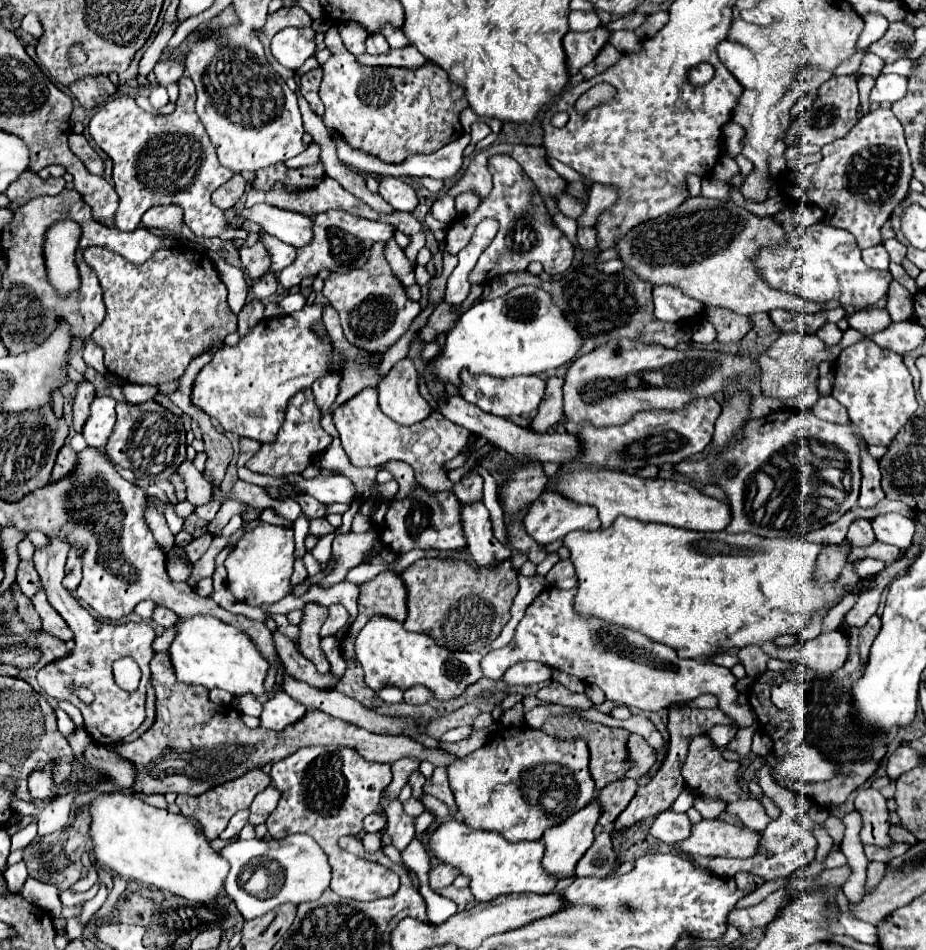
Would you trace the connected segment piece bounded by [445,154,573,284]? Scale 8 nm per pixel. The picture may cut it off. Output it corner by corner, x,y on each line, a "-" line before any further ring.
507,156
491,158
491,174
493,174
493,190
487,198
481,200
473,214
459,216
447,228
445,252
459,254
465,248
465,242
471,238
475,226
483,218
495,218
499,222
499,230
489,248
481,254
477,266
469,274
471,284
485,284
497,276
505,276
511,272
523,272
531,262
541,262
543,270
551,276
563,274
573,262
573,244
559,230
553,230
553,220
545,208
541,194
537,192
531,178
523,172
523,168

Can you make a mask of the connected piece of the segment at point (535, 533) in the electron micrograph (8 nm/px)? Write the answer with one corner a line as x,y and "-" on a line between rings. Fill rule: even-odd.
541,492
539,498
527,510
523,524
525,524
527,534
537,544
551,544
551,542
555,542
555,540
559,540
559,538
563,538
563,536
567,536
569,532
575,532
575,530
599,530
601,528
595,506
585,506
585,504
579,504
579,502
573,502
565,496
561,496
559,492

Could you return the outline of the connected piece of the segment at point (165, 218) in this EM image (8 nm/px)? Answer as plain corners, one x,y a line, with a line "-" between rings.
177,204
153,206
143,214
141,224
153,232
175,232
179,236
183,228
183,210

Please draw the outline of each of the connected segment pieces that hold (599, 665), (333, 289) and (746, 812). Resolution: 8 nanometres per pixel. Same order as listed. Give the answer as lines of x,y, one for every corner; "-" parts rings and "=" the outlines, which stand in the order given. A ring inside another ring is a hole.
547,588
545,592
541,592
531,606
527,608
525,618
521,620
521,624
515,630
513,642
517,642
515,648
505,646
501,650
493,650
491,654
487,654
487,658
483,658
483,674
485,678
491,680
499,680
505,670
509,670
515,662
519,660
539,660
555,670
567,672
577,676
579,680
587,680
589,684
597,684
607,700
613,700
615,704
623,704
629,708
641,708
647,712
659,712
663,708
667,708
669,704
675,702
691,702
701,694
715,694
719,698
719,706
721,710
727,710
727,714
731,714
731,718
735,718
735,722
739,722
739,726
751,726
757,724
757,716
753,714
751,708
743,708
737,706
737,690
735,690
735,676
731,674
731,670
723,668
723,666
715,666
707,660
679,660
675,650
671,650
665,644
653,642
649,638
645,638
641,632
637,630
629,630
623,626
615,626
609,622
603,622
599,618
581,618
579,614
575,614
573,608
573,598
575,598
575,590
559,590
559,588
-
599,630
607,630
613,636
621,638
621,646
625,646
623,650
615,650
615,648
605,648
599,642
=
379,242
379,246
371,250
367,266
347,274
331,274
323,288
323,296
339,312
345,338
371,354
387,352
409,330
411,322
421,312
419,302
411,302
405,296
405,286
391,272
389,262
383,256
383,248
385,244
=
741,800
735,804
727,806
727,812
733,812
747,828
755,830
755,832
763,832
767,828
767,824
771,822
771,818
765,814
765,808
761,802
757,800

